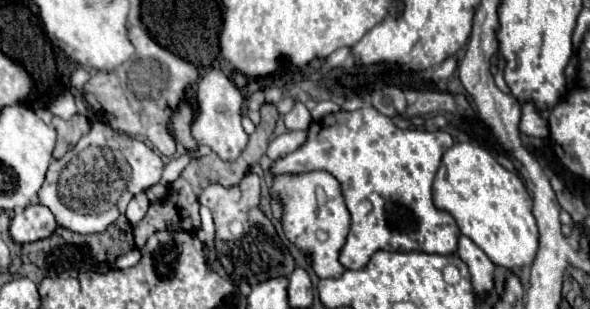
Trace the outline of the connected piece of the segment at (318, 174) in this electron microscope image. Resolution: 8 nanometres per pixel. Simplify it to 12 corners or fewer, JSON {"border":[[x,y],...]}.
{"border":[[326,171],[274,177],[284,233],[340,277],[350,213]]}

